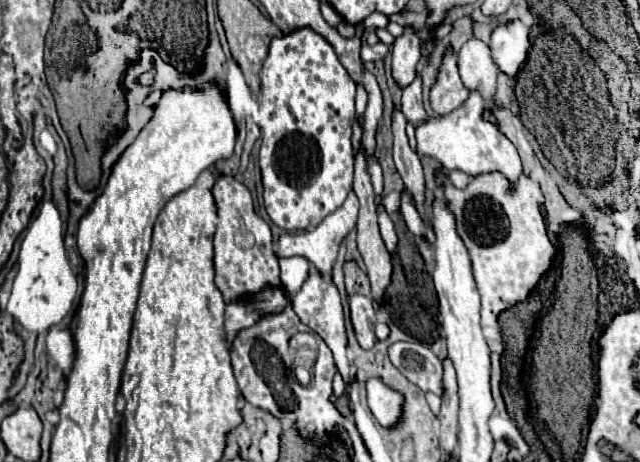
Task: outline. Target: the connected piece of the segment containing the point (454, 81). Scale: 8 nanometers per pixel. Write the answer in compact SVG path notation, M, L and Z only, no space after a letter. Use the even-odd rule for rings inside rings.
M446 52L444 62L440 66L436 84L432 86L430 92L430 102L436 114L448 114L452 112L454 104L462 106L468 98L468 90L464 88L460 74L458 74L458 66L456 66L456 56L452 52Z

